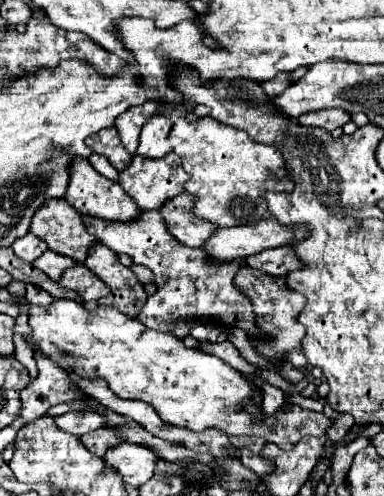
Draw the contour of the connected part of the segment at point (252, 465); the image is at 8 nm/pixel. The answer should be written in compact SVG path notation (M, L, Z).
M246 448L240 450L240 460L242 460L242 464L244 464L246 468L254 470L260 478L272 470L272 464L270 464L270 462L266 462L260 454L254 454L254 452L246 450Z

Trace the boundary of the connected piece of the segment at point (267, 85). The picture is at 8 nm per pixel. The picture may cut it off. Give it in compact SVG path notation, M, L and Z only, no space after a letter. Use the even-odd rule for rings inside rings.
M278 74L276 78L272 78L268 82L262 82L260 86L268 94L268 98L274 98L274 96L282 94L290 86L290 80L288 80L288 74Z

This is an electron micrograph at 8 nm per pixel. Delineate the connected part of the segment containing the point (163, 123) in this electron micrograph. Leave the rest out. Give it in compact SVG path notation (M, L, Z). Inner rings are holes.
M164 104L164 112L158 114L156 118L150 118L148 124L144 126L142 134L140 134L140 146L136 150L136 154L144 156L144 158L162 158L168 152L172 152L172 146L168 142L168 132L172 128L172 106Z

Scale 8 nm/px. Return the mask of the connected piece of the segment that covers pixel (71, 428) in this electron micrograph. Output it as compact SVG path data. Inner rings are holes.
M66 412L62 416L56 416L56 426L60 426L60 430L82 436L86 432L104 428L104 416L96 414L96 412Z

